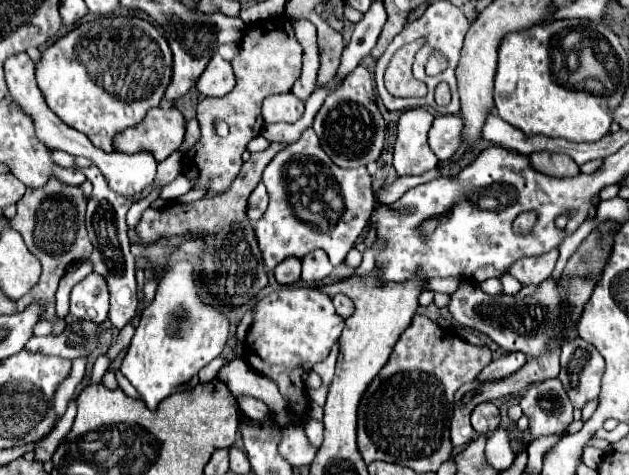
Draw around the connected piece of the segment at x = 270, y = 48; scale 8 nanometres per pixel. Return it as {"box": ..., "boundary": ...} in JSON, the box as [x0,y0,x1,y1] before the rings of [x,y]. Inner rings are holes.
{"box":[195,19,303,193],"boundary":[[[271,19],[269,23],[275,25],[273,31],[265,29],[265,23],[251,27],[251,37],[243,37],[241,51],[231,61],[237,85],[235,89],[219,99],[213,99],[213,103],[199,103],[197,105],[197,119],[201,125],[201,139],[195,145],[195,165],[199,171],[197,185],[207,185],[215,193],[223,193],[229,189],[233,179],[237,177],[241,169],[241,153],[245,151],[247,143],[257,137],[263,129],[263,117],[261,117],[261,103],[265,97],[275,93],[289,93],[293,83],[301,75],[301,57],[303,49],[295,39],[293,27],[291,33],[277,29],[281,25],[281,19]],[[213,119],[223,119],[229,125],[229,135],[217,137],[213,129]]]}

